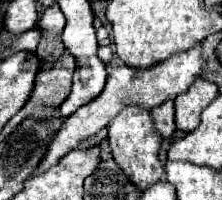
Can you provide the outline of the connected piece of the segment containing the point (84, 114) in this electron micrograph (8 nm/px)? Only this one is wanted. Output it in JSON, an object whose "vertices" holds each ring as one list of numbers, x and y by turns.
{"vertices":[[197,44,197,48,191,48,187,52,175,54,169,60,155,64,153,68,147,68,147,70,137,70,137,68,129,68,129,66,113,68,111,74,107,76,107,84,105,84,103,92,95,100,91,100,87,106,81,106,75,114,65,118,63,126,57,130,53,142,49,144,49,152,45,154,45,160,41,162,41,168,37,168,37,172,33,172,33,176,41,174,43,170,49,170,69,150,75,150,81,142,93,138,99,130,109,126,109,122,123,110,123,104,125,106,133,104,133,106,151,110,159,104,163,104,165,100,175,100,175,96,183,94,193,84,193,80,201,74,203,68,205,68,205,60,201,56,201,44]]}

